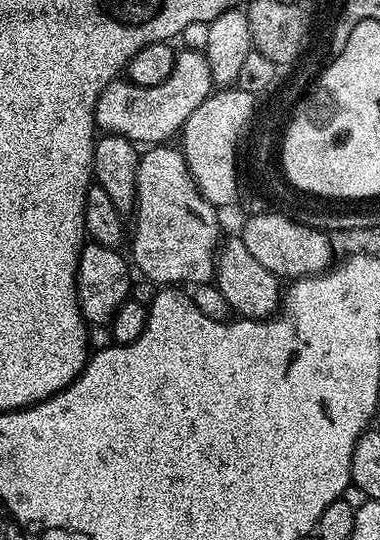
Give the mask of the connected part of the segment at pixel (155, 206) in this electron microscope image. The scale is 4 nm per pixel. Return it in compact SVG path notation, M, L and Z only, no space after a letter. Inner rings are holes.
M150 146L145 149L138 157L138 173L136 174L136 198L134 199L134 210L132 219L134 219L134 260L132 256L132 264L135 269L138 268L151 280L154 284L162 284L158 286L193 286L196 284L209 284L214 279L214 257L218 251L220 243L220 235L218 236L218 216L219 209L213 204L208 203L200 194L200 190L194 185L192 174L188 170L186 160L182 156L181 151L174 146Z

